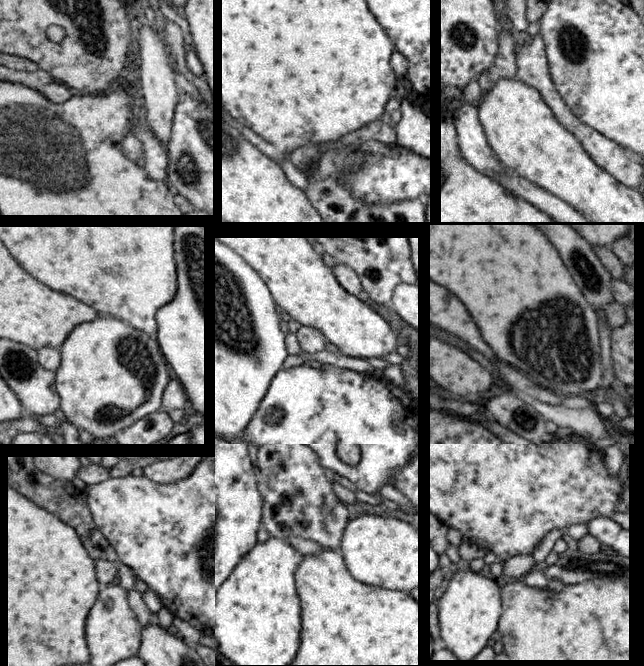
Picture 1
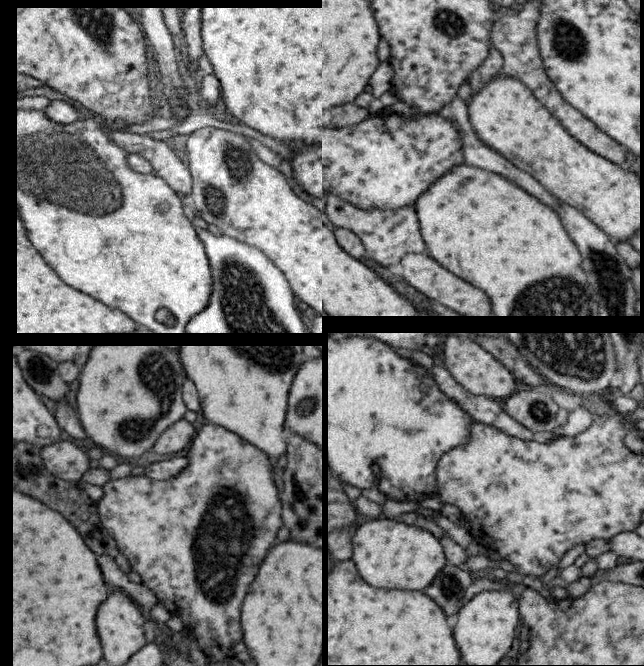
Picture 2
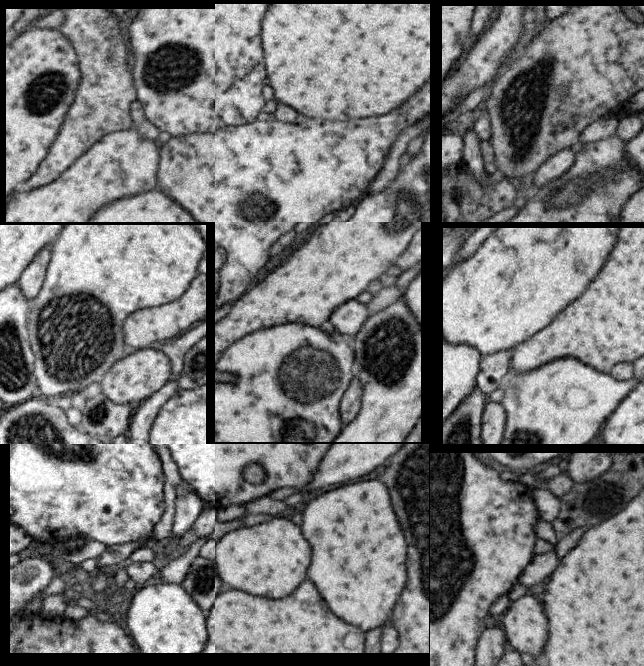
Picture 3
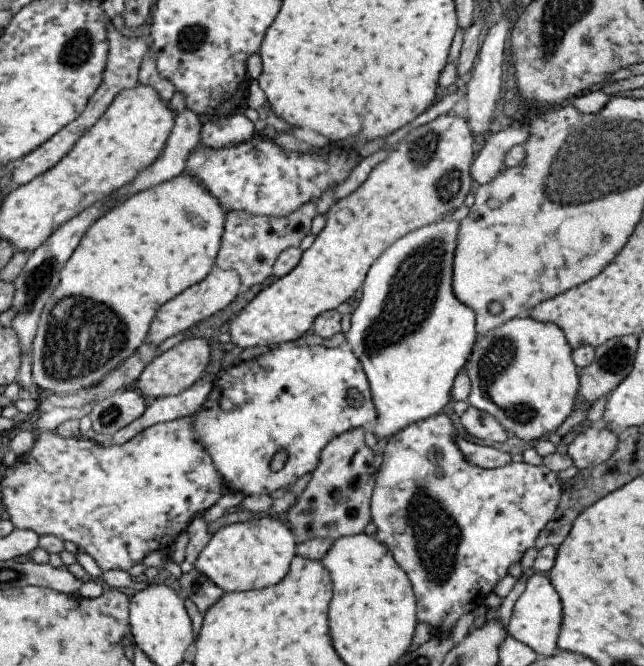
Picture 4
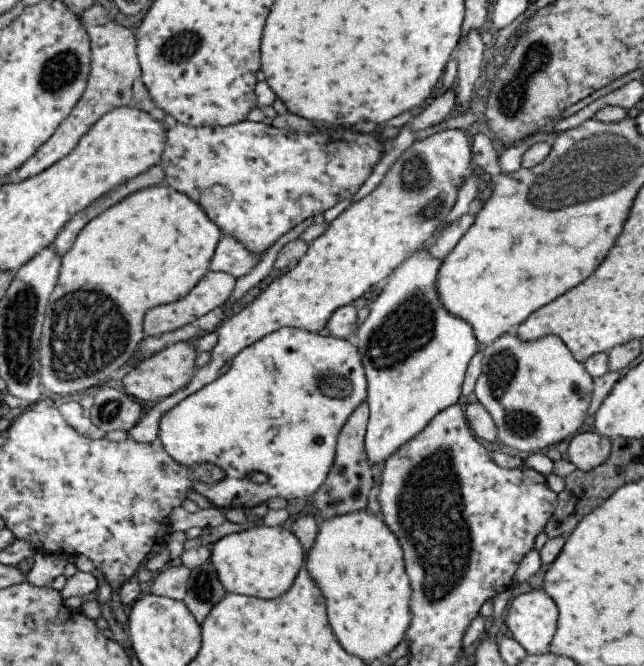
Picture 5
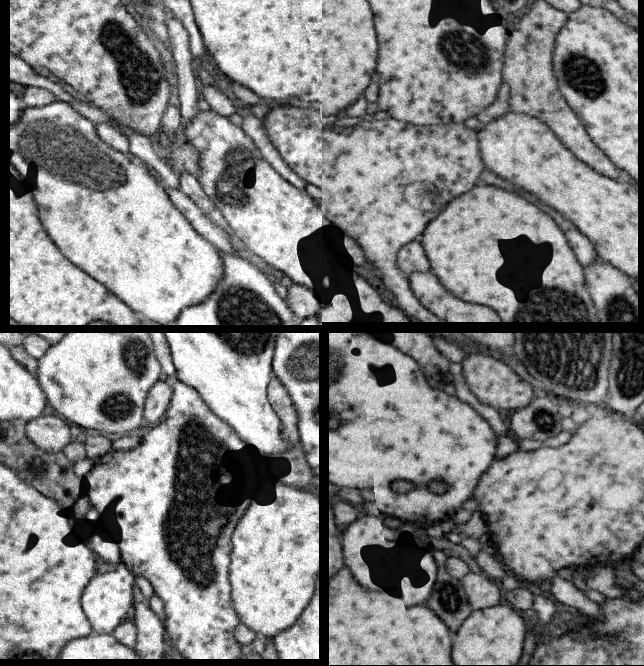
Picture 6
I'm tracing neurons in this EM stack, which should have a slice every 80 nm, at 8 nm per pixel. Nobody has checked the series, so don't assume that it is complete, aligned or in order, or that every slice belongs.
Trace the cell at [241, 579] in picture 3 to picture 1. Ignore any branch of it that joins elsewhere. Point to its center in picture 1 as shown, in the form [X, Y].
[381, 551]

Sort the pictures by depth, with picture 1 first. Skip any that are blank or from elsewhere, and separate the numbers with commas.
1, 4, 2, 5, 6, 3

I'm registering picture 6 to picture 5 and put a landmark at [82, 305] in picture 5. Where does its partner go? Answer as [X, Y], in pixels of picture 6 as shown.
[556, 305]

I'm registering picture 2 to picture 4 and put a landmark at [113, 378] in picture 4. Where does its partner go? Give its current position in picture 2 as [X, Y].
[536, 377]

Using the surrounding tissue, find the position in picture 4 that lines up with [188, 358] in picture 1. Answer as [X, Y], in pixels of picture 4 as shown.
[444, 354]

